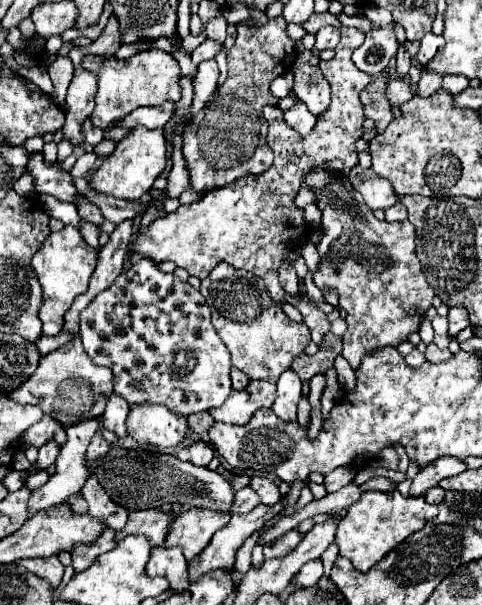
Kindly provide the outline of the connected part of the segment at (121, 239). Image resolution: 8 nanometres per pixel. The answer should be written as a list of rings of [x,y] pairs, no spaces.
[[[124,220],[110,234],[110,242],[100,250],[98,266],[96,266],[96,270],[94,270],[94,274],[90,278],[90,288],[88,288],[86,294],[82,294],[80,298],[74,300],[72,308],[66,314],[64,330],[78,334],[80,312],[96,298],[96,294],[106,290],[116,280],[116,274],[122,272],[124,256],[128,254],[128,242],[132,238],[132,226],[134,226],[132,220]]]

